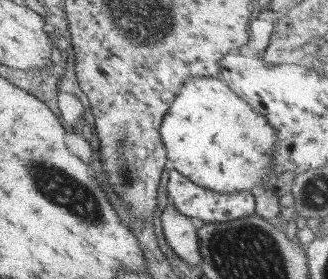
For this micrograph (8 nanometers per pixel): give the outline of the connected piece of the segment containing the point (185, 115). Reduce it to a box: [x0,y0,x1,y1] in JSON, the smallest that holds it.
[158,77,276,194]

